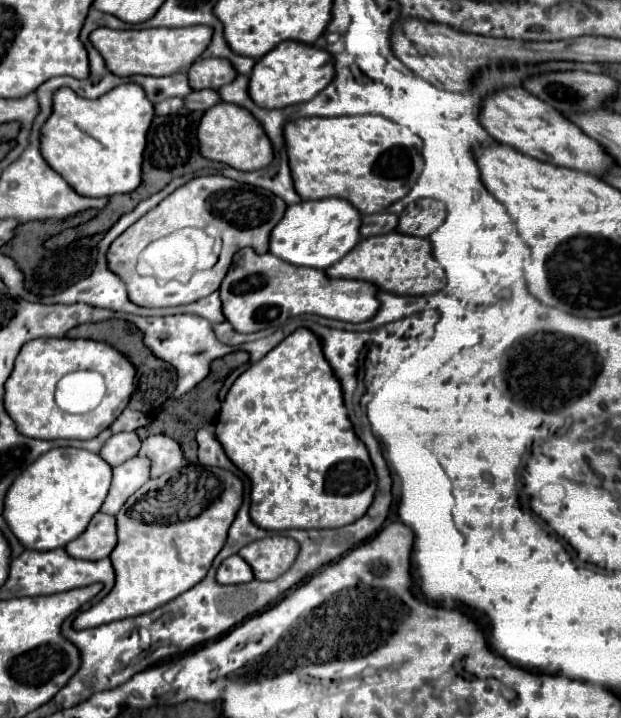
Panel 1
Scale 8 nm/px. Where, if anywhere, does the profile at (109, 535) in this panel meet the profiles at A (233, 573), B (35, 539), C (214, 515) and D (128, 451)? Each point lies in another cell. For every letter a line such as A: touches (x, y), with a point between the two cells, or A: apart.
A: apart
B: touches (83, 531)
C: touches (116, 536)
D: apart

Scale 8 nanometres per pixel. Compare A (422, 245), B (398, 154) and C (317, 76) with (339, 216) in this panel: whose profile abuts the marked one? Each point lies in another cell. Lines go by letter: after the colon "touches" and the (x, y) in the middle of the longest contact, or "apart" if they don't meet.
A: touches (342, 256)
B: touches (336, 197)
C: apart

